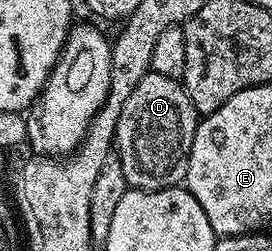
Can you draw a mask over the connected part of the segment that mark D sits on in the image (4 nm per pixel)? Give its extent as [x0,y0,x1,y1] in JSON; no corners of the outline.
[114,72,199,192]

